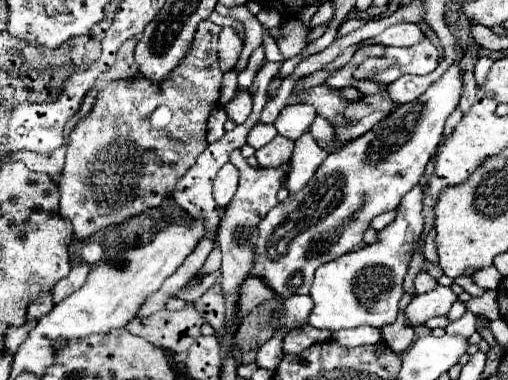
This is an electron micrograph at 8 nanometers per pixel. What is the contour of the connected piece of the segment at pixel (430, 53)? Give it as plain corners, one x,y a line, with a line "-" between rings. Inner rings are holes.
426,36
418,44
414,44
410,48
388,46
382,56
384,58
394,58
396,64
390,66
384,72
378,72
374,78
370,78
372,82
376,82
380,86
388,86
388,84
392,84
394,80
398,80
404,74
416,74
416,76
430,74
438,66
438,50
430,42
430,38
426,38

